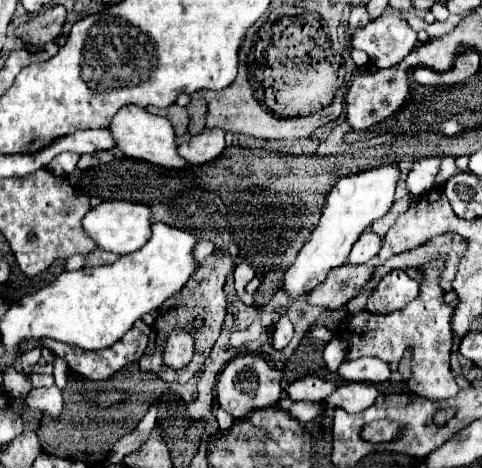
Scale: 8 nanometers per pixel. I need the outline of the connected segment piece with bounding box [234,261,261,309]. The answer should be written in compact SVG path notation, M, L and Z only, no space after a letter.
M244 261L239 264L234 272L234 286L238 297L248 306L253 306L255 309L261 309L260 305L256 305L252 295L246 293L244 287L255 277L255 270L252 266Z

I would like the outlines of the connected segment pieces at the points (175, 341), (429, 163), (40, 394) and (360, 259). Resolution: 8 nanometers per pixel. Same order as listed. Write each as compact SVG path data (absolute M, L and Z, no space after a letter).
M176 329L168 337L168 345L164 351L166 365L170 365L172 369L182 369L192 357L192 343L194 339L186 329Z
M428 157L428 159L416 161L406 179L408 191L412 195L428 193L434 187L438 173L440 173L440 157Z
M56 385L32 389L26 397L26 403L32 409L40 409L42 413L48 413L50 417L58 417L62 411L62 393Z
M364 231L362 237L354 243L354 249L350 251L348 261L354 263L354 265L370 261L382 249L382 241L384 239L380 235L376 235L374 231Z

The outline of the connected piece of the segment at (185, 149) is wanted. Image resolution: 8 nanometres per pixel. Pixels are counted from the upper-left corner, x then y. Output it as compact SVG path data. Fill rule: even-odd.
M214 127L214 129L204 129L202 133L190 137L182 145L178 145L178 155L188 161L190 165L202 165L208 163L216 157L220 157L226 149L224 143L224 131Z

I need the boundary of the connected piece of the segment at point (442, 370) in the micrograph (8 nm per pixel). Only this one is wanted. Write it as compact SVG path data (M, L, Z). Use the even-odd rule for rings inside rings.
M434 257L434 261L426 261L422 267L418 267L418 275L422 277L420 293L404 309L392 311L388 315L356 311L354 315L344 317L336 329L336 335L348 343L346 359L378 357L392 365L398 363L404 357L404 353L410 349L412 351L410 391L432 401L452 399L458 393L458 385L450 371L454 305L444 301L444 289L440 287L440 275L444 267L446 267L446 257Z

